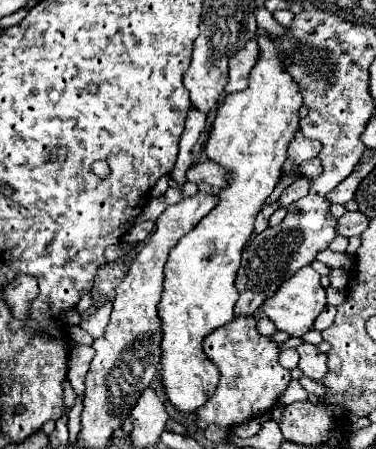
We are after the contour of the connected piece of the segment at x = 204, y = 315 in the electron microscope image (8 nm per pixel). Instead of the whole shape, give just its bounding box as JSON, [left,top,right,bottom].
[158,31,302,415]

